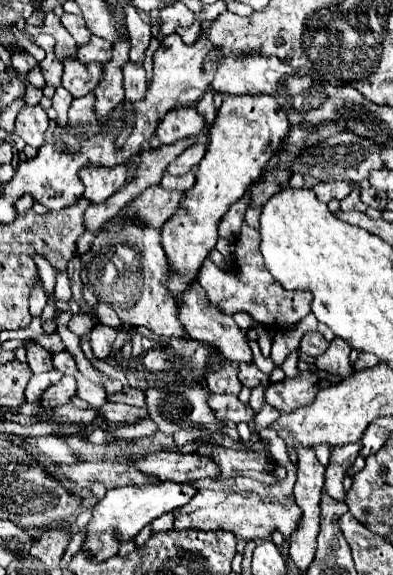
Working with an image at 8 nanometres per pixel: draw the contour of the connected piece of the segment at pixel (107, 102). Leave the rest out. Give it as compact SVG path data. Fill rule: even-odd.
M128 42L112 46L112 60L102 64L102 82L96 86L96 104L94 110L98 118L106 118L106 114L124 98L122 90L122 62L128 60Z

